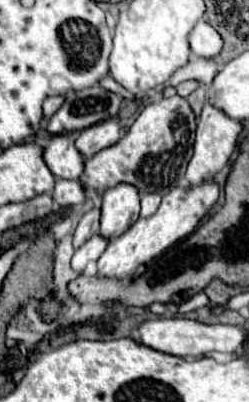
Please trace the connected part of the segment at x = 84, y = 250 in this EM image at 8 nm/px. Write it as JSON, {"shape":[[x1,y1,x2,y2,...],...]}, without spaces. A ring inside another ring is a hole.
{"shape":[[99,234,91,236,81,248,75,250,75,254,73,254,73,258,71,258,71,268,73,268,75,272,83,272,85,266,87,266,87,262,97,260,97,258,103,254,103,250,107,248,107,242,109,242,109,240,105,240,105,238,99,236]]}

